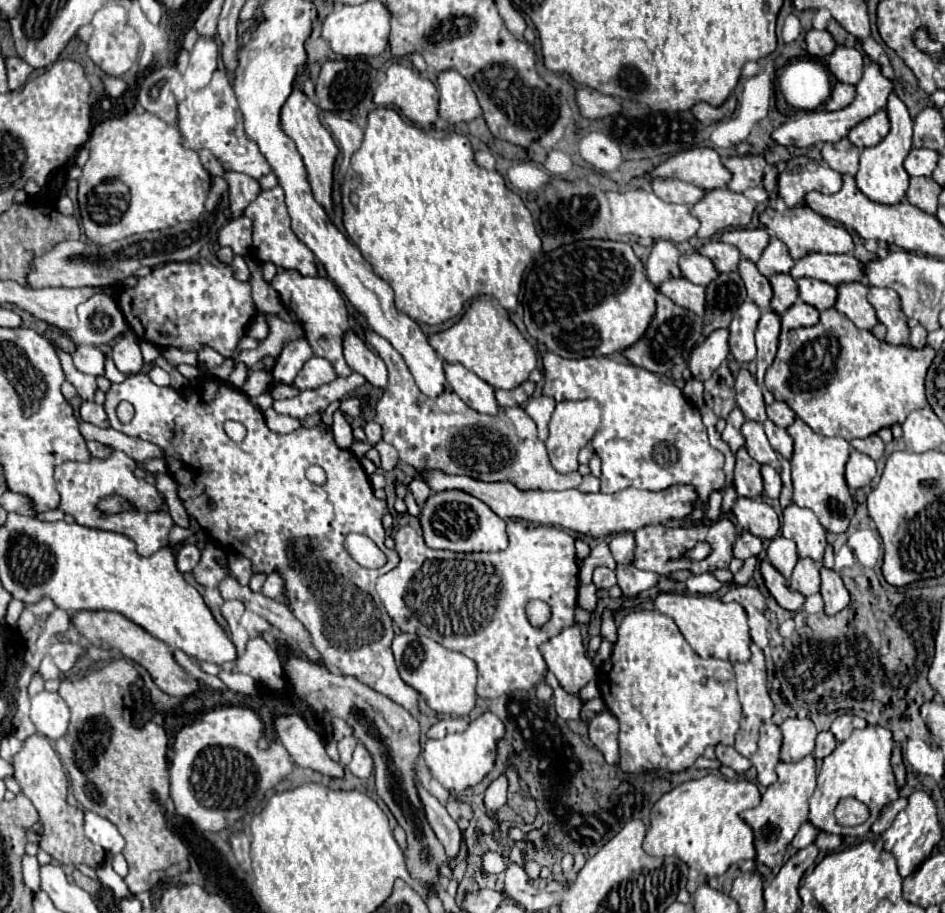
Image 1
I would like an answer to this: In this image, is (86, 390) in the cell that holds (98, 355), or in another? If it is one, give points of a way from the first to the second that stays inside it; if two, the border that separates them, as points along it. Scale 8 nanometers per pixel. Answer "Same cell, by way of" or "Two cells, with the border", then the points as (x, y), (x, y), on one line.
Two cells, with the border (72, 354), (73, 363), (75, 364), (75, 367), (77, 367), (77, 369), (79, 369), (79, 371), (82, 371), (83, 373), (94, 375), (96, 378)

